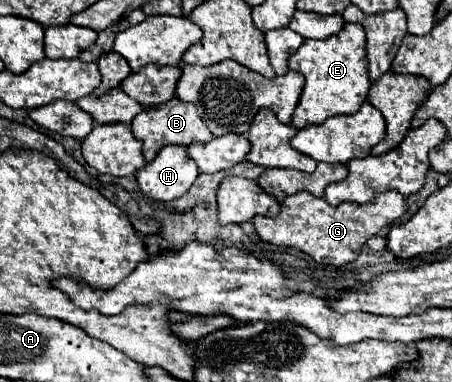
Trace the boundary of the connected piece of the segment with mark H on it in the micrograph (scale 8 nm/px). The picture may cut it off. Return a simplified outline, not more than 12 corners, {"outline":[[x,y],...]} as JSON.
{"outline":[[164,146],[136,174],[162,202],[184,196],[198,176],[184,146]]}

